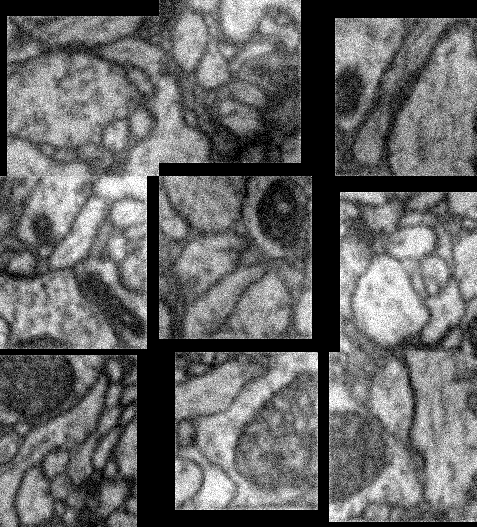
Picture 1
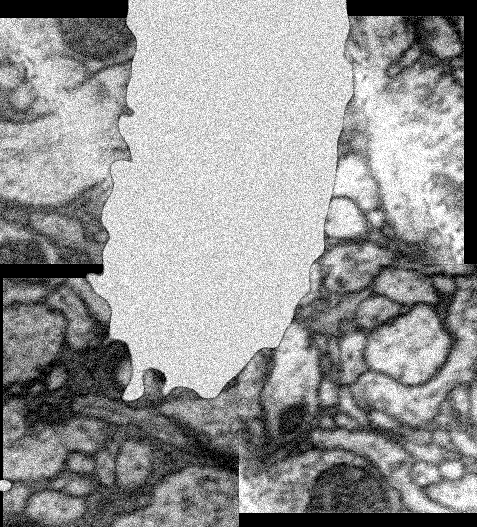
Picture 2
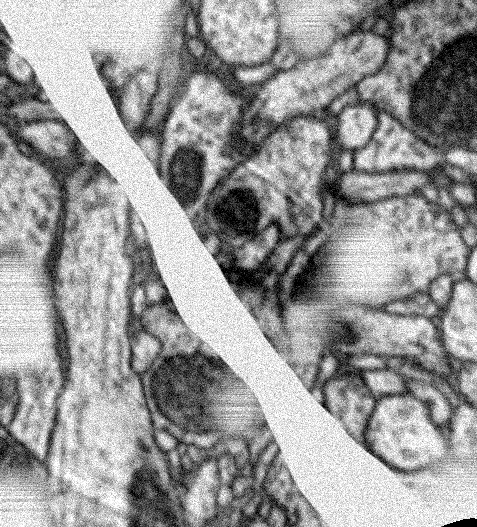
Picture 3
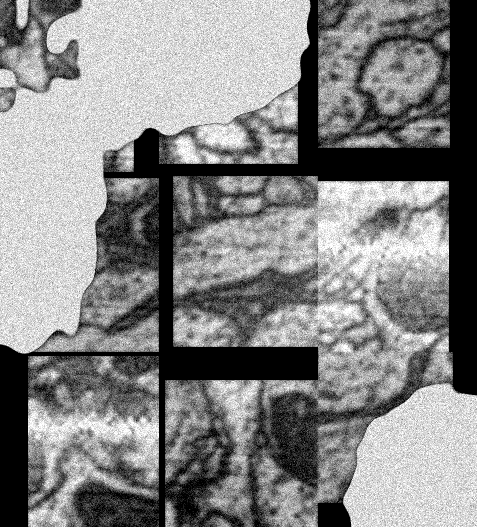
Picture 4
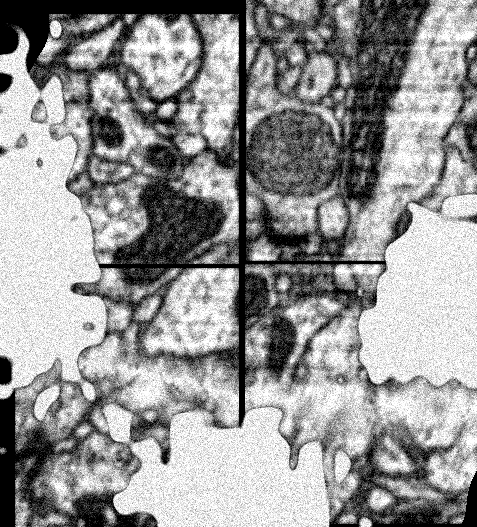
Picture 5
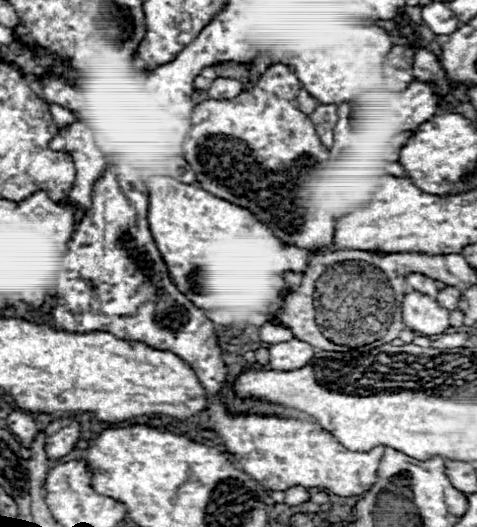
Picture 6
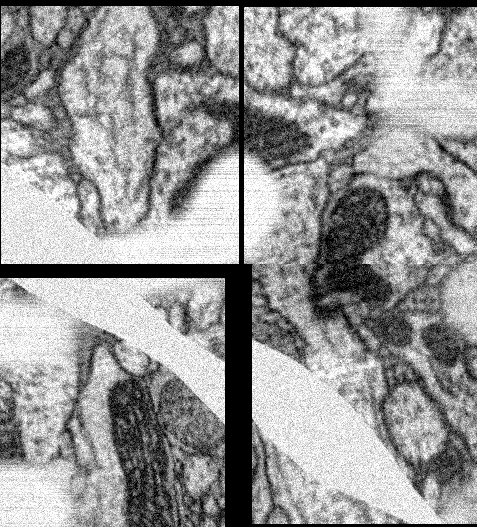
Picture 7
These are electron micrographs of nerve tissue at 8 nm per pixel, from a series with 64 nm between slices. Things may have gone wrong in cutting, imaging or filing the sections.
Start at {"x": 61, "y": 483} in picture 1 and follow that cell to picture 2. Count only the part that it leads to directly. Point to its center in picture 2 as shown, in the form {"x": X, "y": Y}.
{"x": 450, "y": 469}

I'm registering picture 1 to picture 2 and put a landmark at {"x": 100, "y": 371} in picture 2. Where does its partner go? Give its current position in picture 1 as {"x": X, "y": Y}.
{"x": 170, "y": 270}

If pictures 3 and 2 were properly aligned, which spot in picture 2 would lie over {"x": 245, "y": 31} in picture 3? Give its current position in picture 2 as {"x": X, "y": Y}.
{"x": 33, "y": 331}

